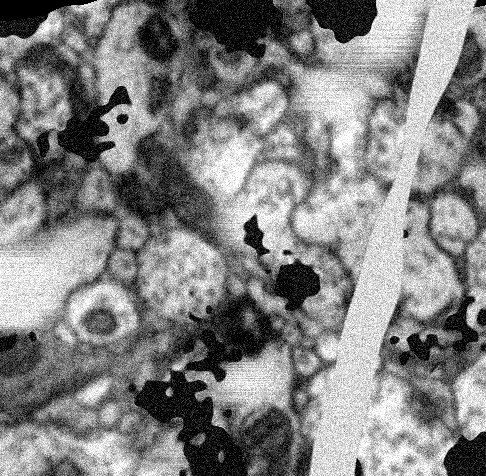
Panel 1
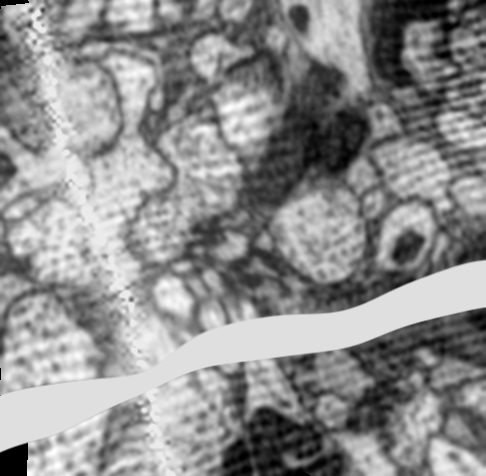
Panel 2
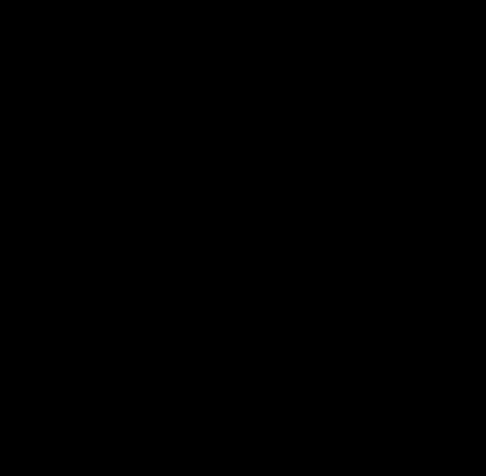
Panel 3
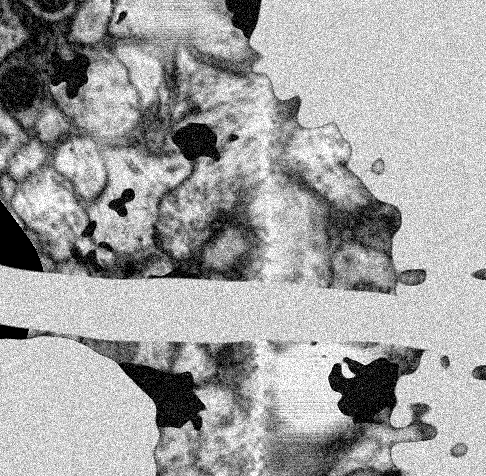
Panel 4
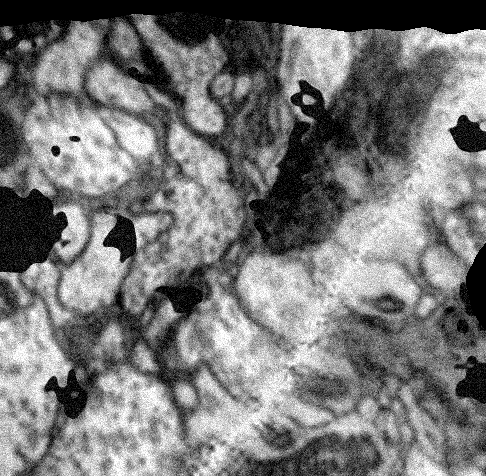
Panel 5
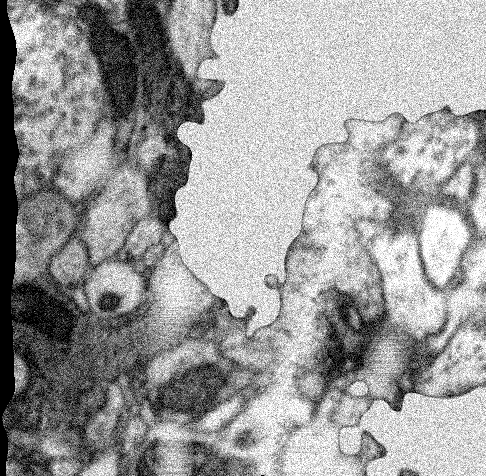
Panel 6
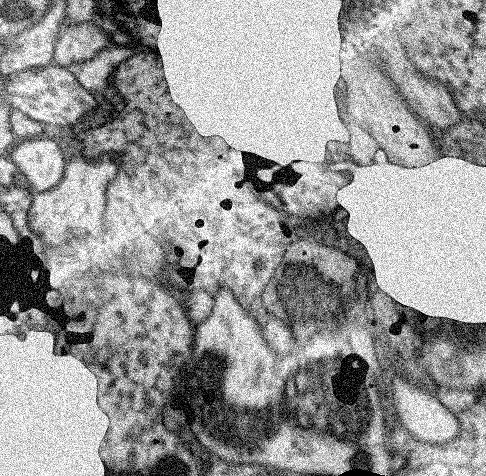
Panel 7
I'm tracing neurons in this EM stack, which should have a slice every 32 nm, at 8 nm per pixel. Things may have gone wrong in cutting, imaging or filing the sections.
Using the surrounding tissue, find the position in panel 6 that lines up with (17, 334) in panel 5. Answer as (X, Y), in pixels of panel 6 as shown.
(476, 359)

